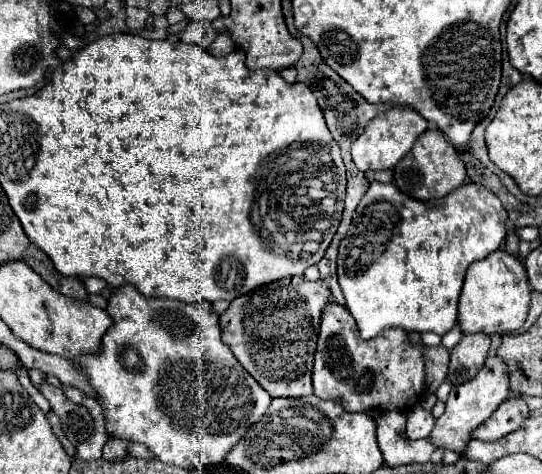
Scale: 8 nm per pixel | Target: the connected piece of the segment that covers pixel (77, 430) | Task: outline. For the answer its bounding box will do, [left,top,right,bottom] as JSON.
[38,383,94,445]

